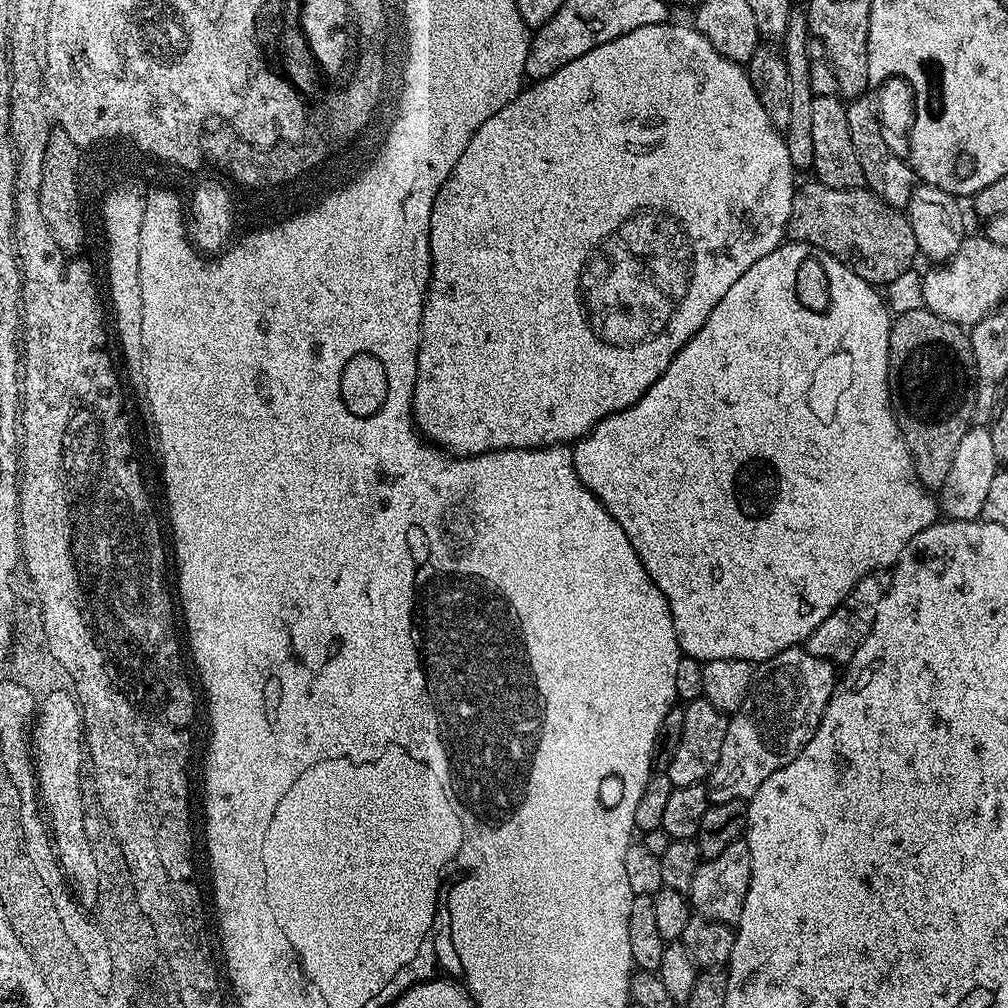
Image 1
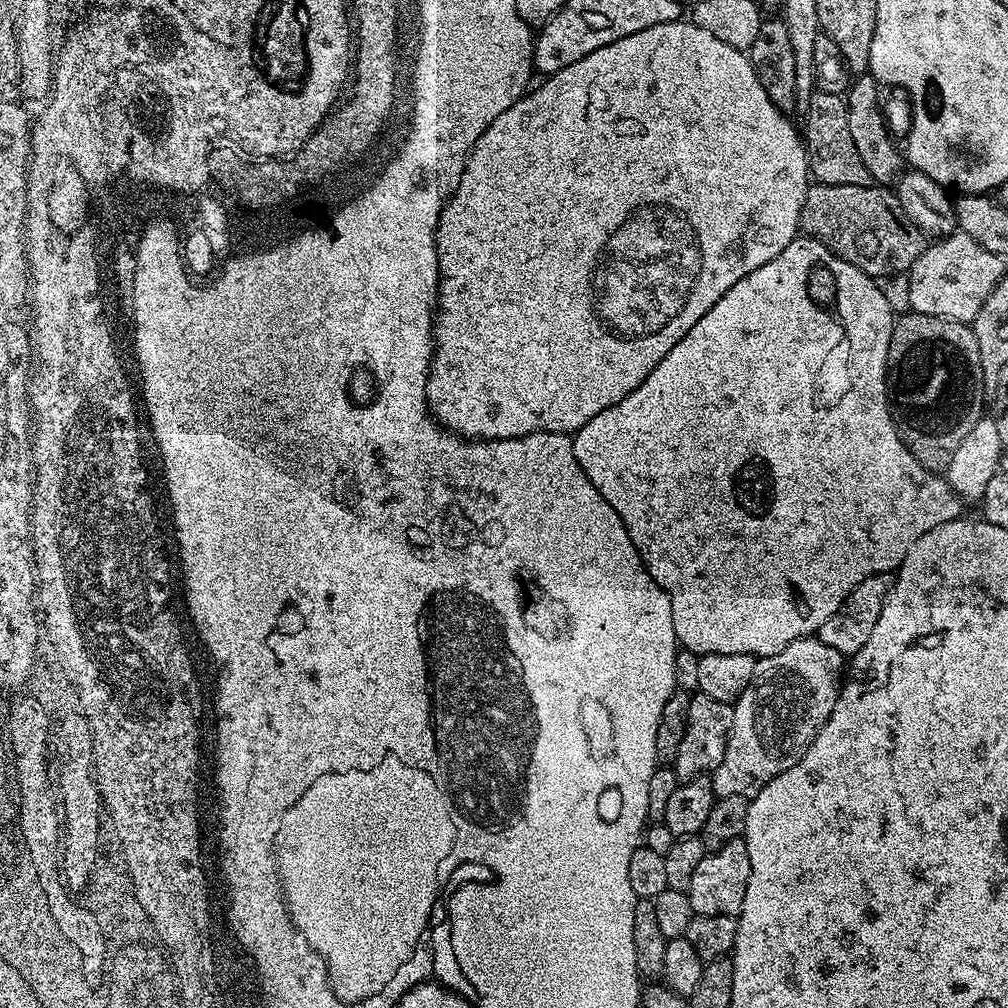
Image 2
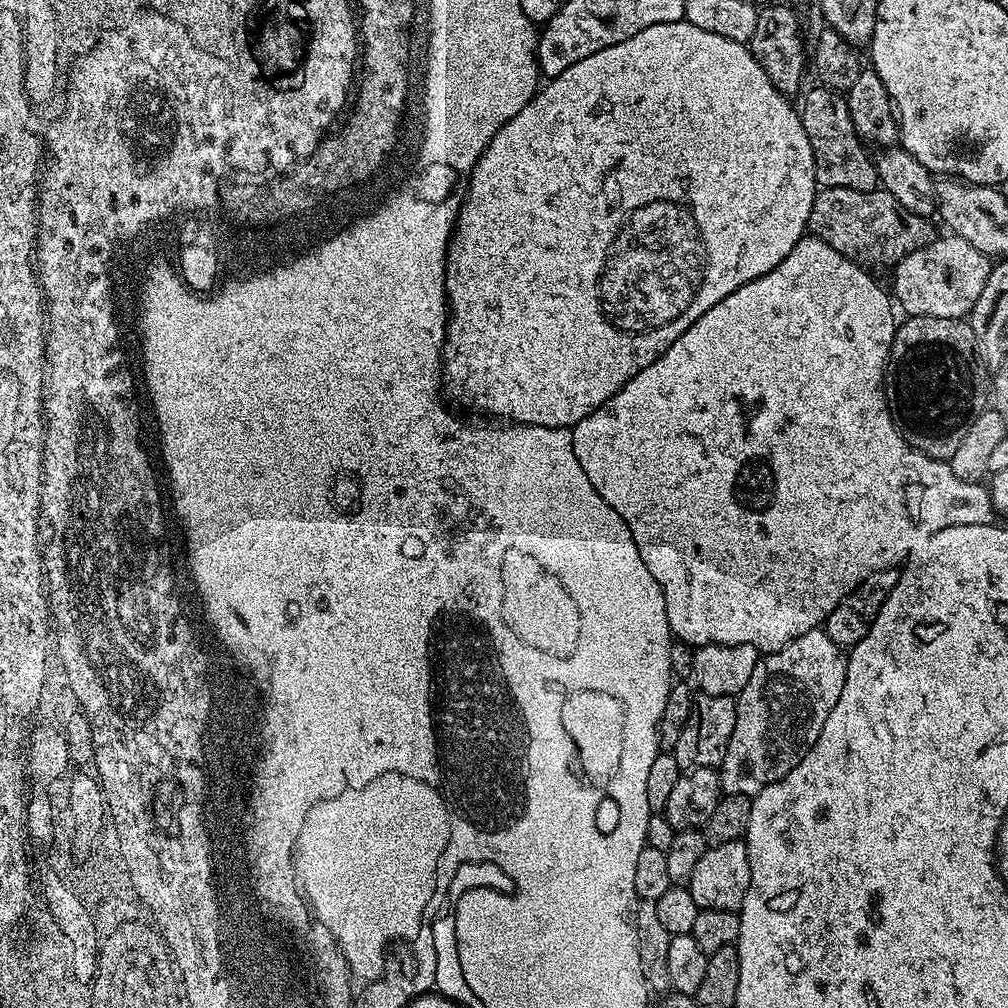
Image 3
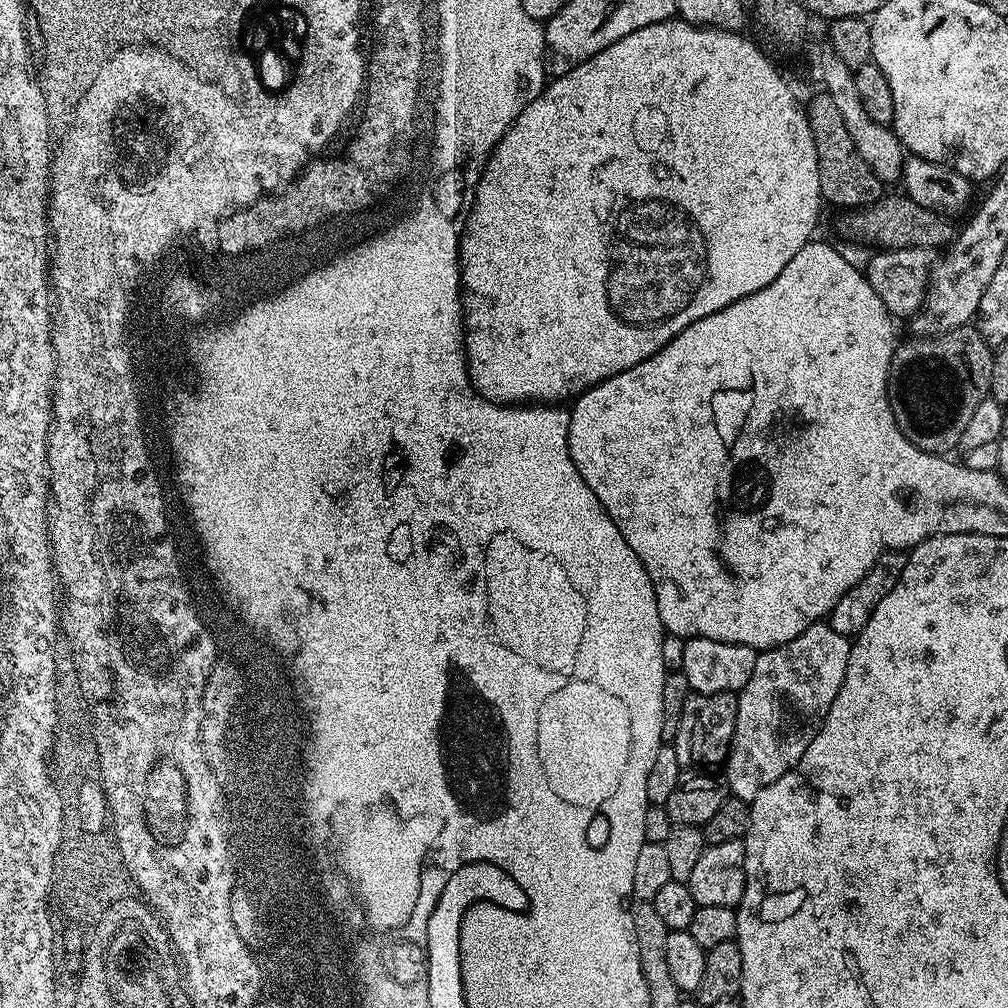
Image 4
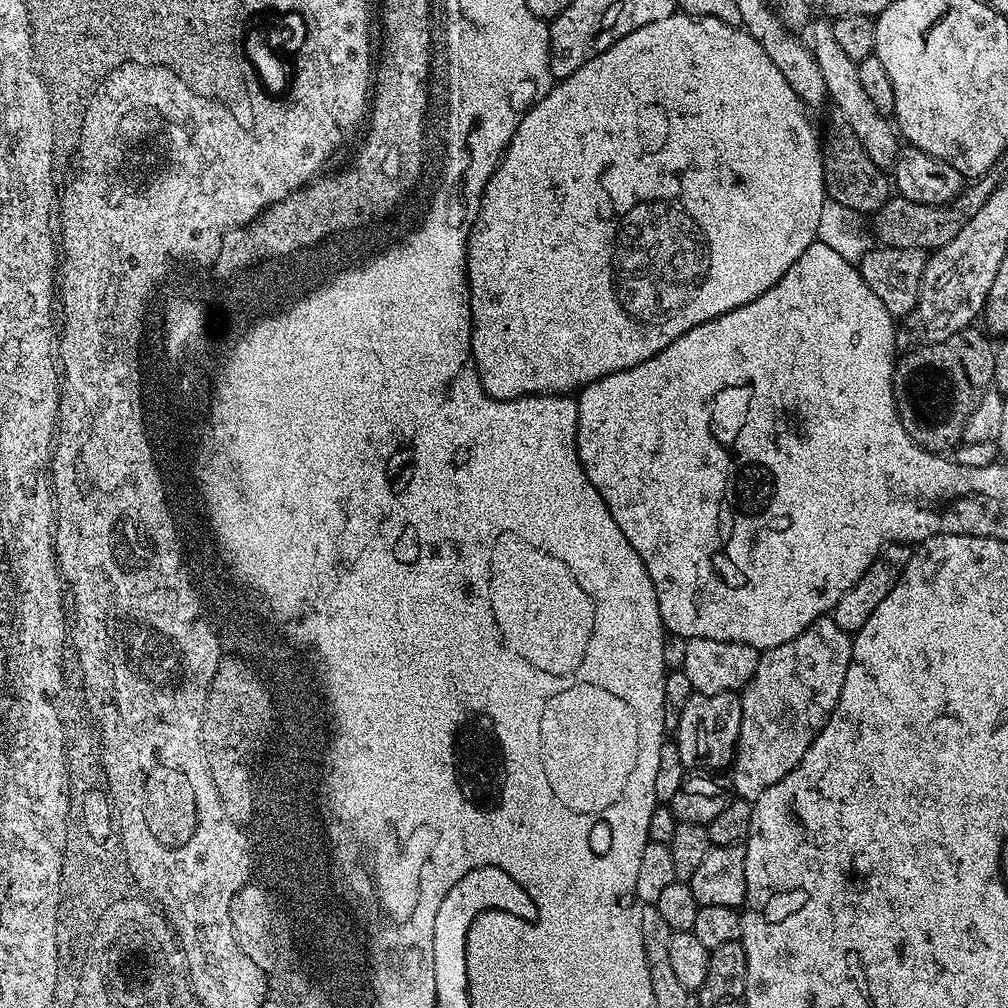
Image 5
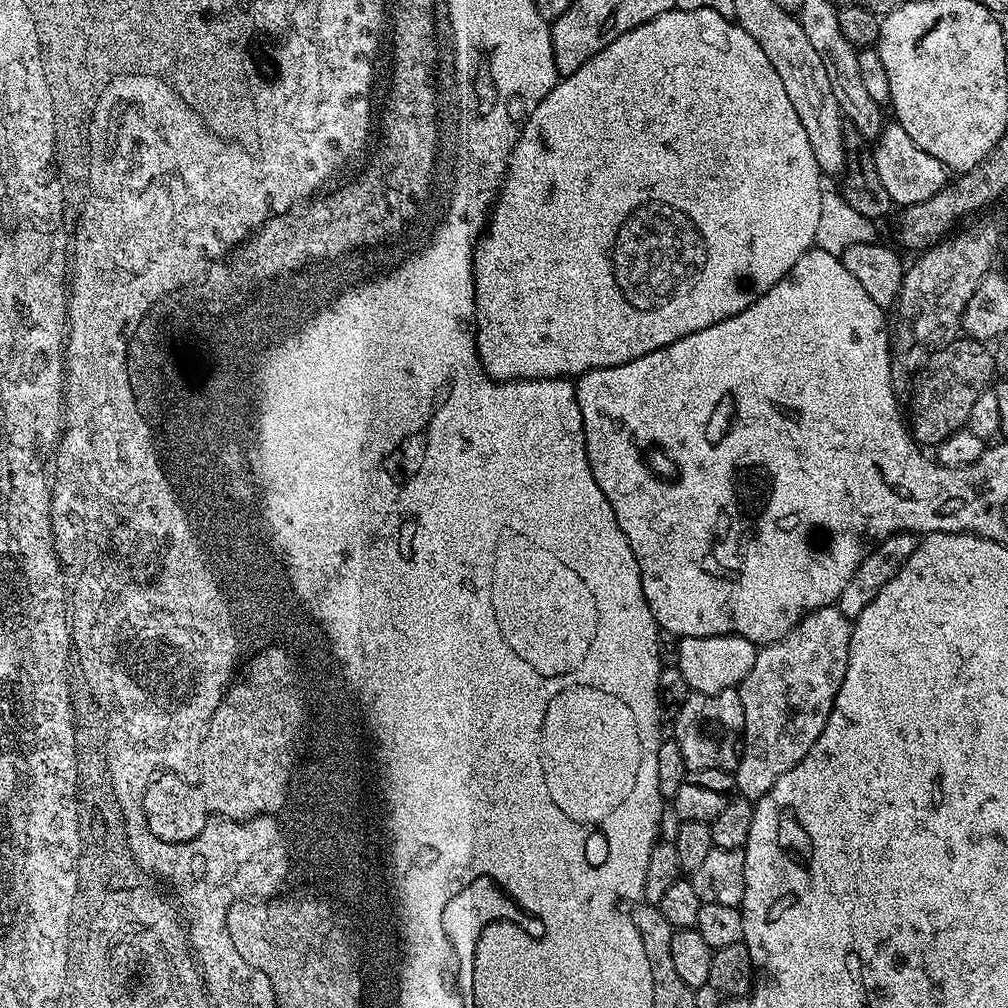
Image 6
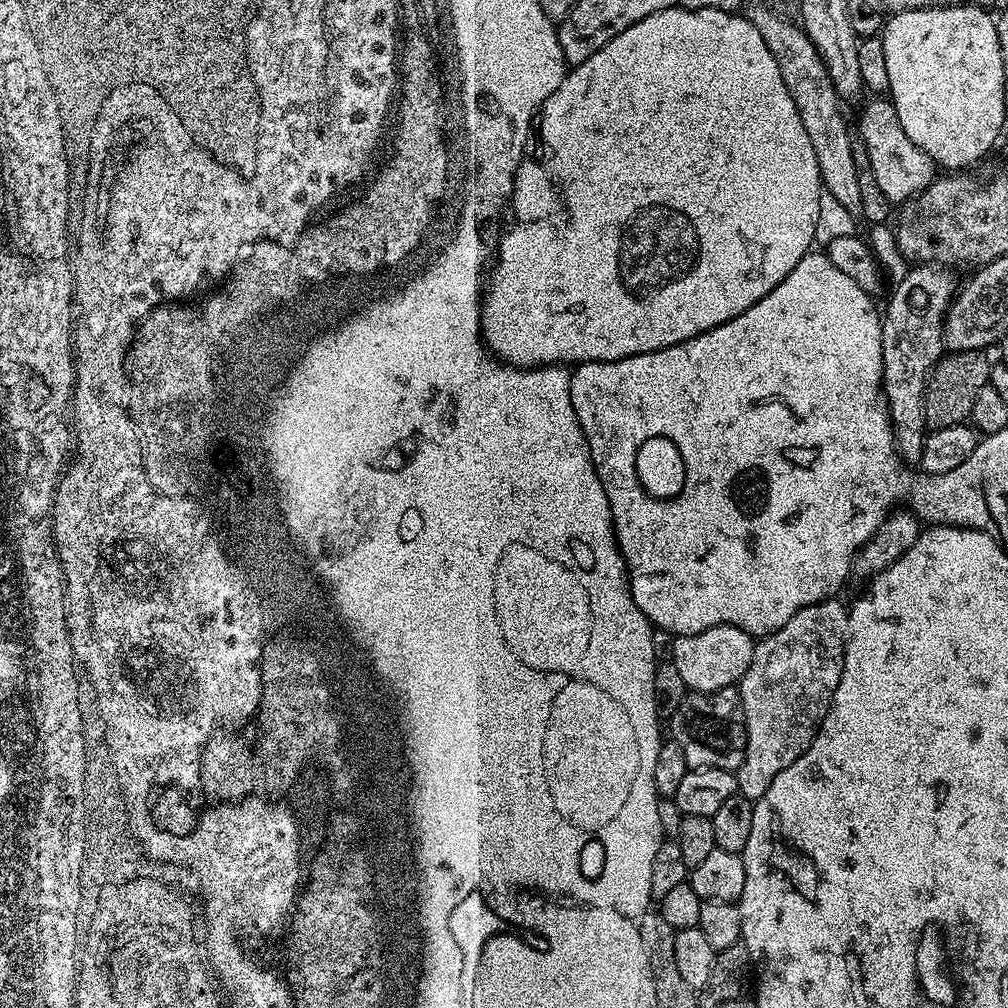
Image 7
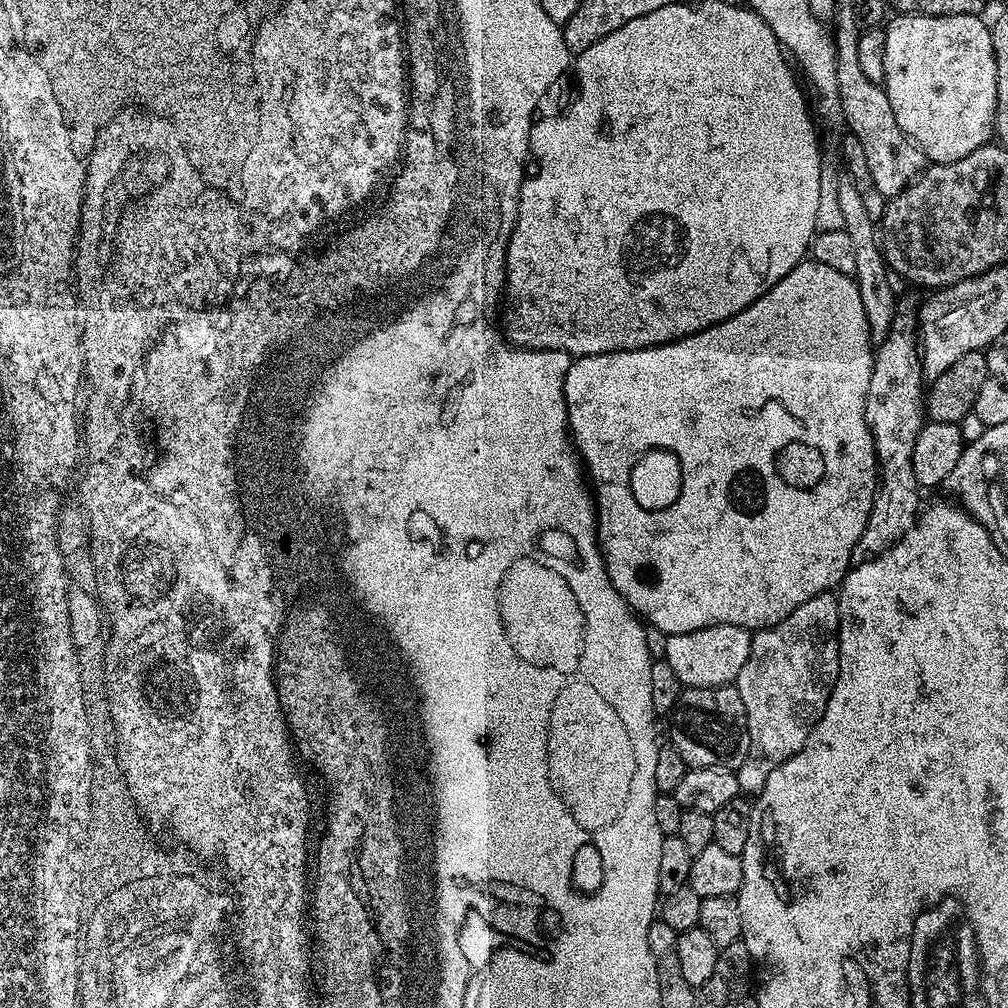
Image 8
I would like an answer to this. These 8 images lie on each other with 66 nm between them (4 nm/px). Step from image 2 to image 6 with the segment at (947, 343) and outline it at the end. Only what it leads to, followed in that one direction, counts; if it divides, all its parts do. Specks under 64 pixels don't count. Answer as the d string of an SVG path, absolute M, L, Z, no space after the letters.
M957 338L944 348L936 349L910 384L910 431L913 440L921 446L935 446L950 438L950 434L961 431L968 423L970 410L978 394L985 392L986 386L993 383L995 371L992 348L987 343L971 338Z

